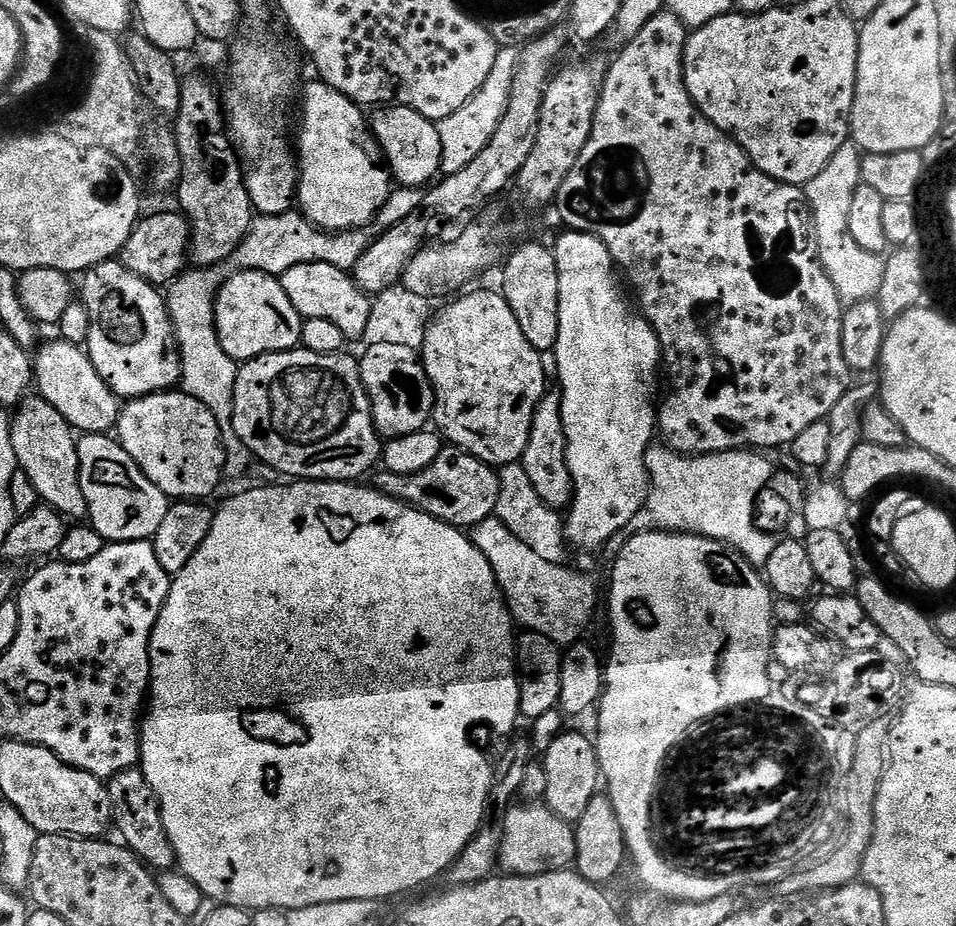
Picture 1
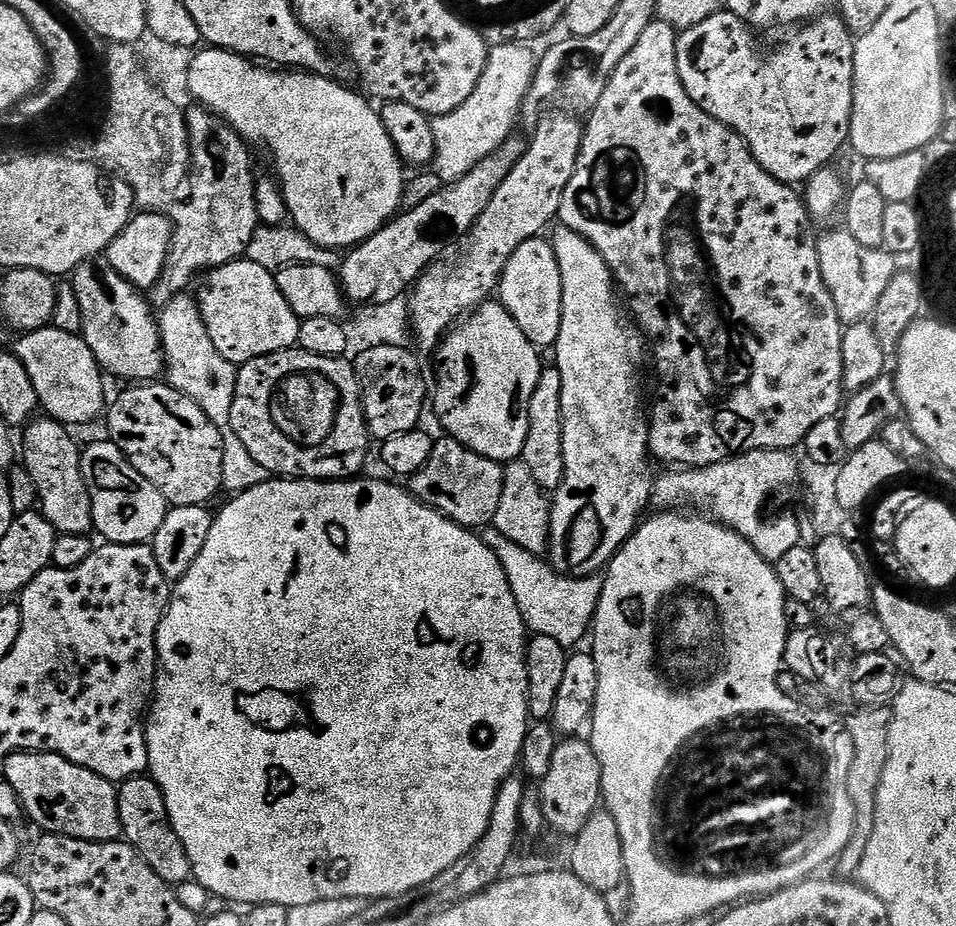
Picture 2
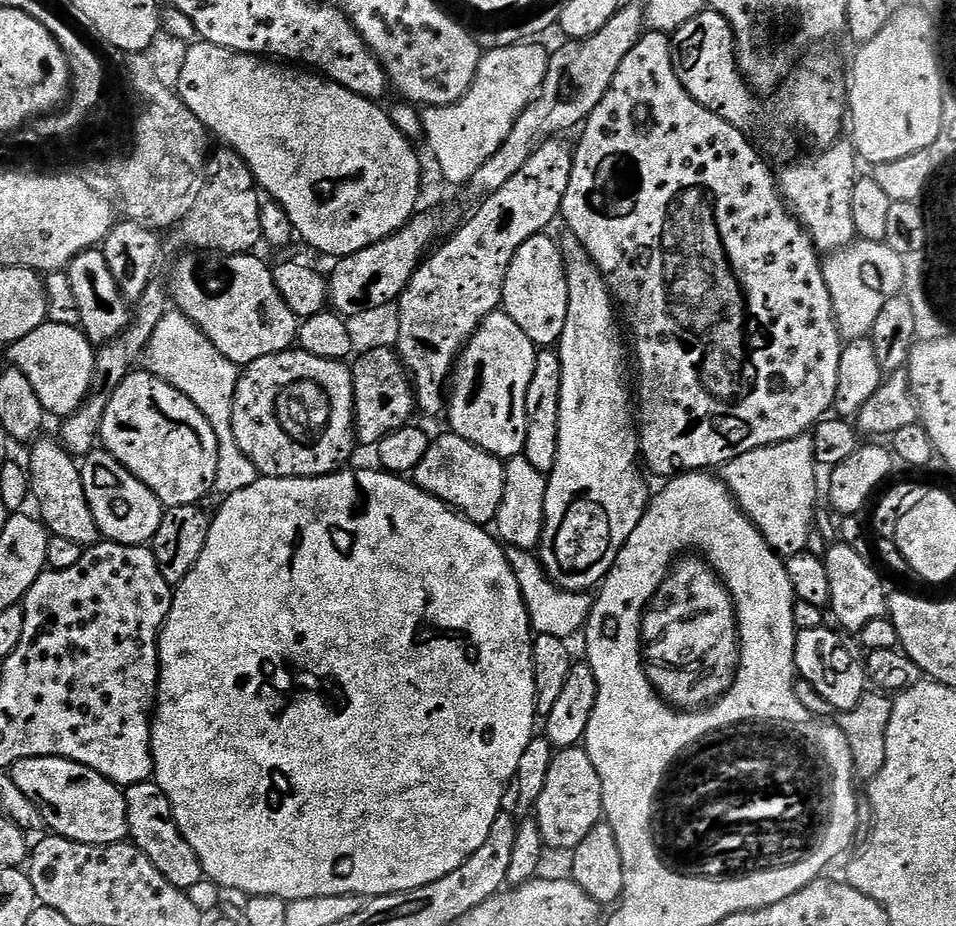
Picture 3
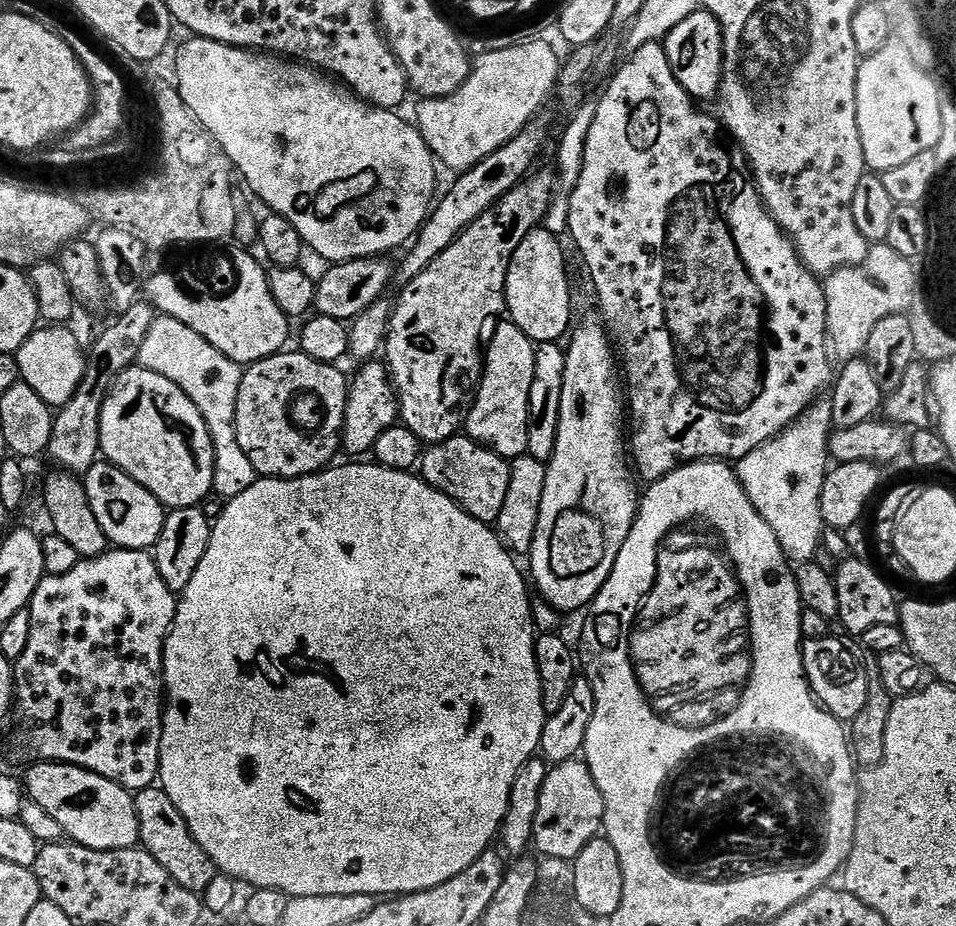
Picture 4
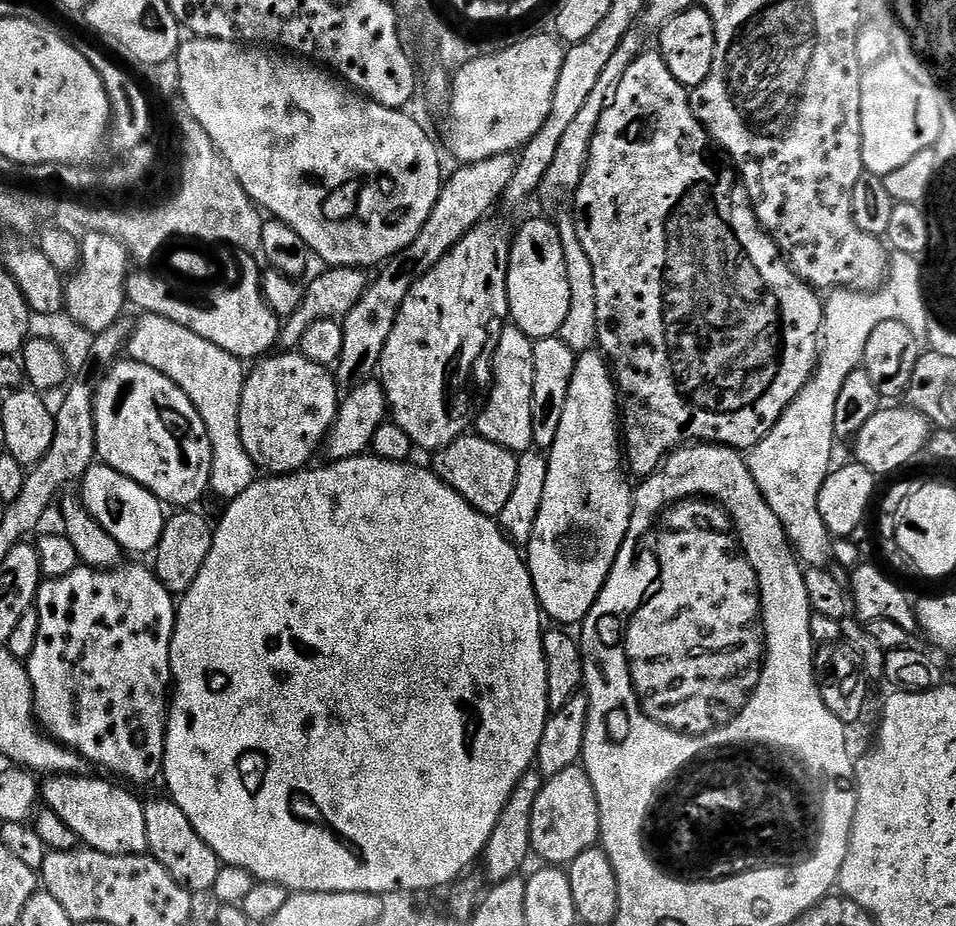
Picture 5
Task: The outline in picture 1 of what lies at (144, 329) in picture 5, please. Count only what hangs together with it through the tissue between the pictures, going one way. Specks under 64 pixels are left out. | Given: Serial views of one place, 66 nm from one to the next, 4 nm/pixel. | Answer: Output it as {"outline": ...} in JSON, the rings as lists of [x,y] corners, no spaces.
{"outline":[[[215,264],[213,268],[185,270],[167,285],[166,303],[172,319],[172,330],[176,335],[176,345],[180,351],[180,384],[188,396],[192,396],[202,406],[214,414],[220,427],[220,441],[224,444],[224,471],[229,477],[244,476],[254,465],[250,449],[244,445],[242,438],[232,425],[232,407],[234,406],[234,386],[236,385],[237,361],[222,350],[216,333],[216,293],[228,279],[230,272],[225,265]]]}

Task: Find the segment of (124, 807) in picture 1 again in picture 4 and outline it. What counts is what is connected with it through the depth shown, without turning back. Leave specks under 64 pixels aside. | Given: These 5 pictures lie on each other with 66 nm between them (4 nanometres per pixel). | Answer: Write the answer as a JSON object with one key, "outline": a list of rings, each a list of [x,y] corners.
{"outline":[[[159,786],[135,793],[135,798],[138,810],[138,830],[140,831],[139,847],[145,848],[164,867],[166,874],[170,874],[170,878],[174,878],[178,886],[197,894],[203,894],[218,873],[214,862],[206,854],[206,850],[202,850],[194,834],[190,834],[190,826],[186,826],[186,818],[178,814],[178,806],[170,802],[170,798]]]}

